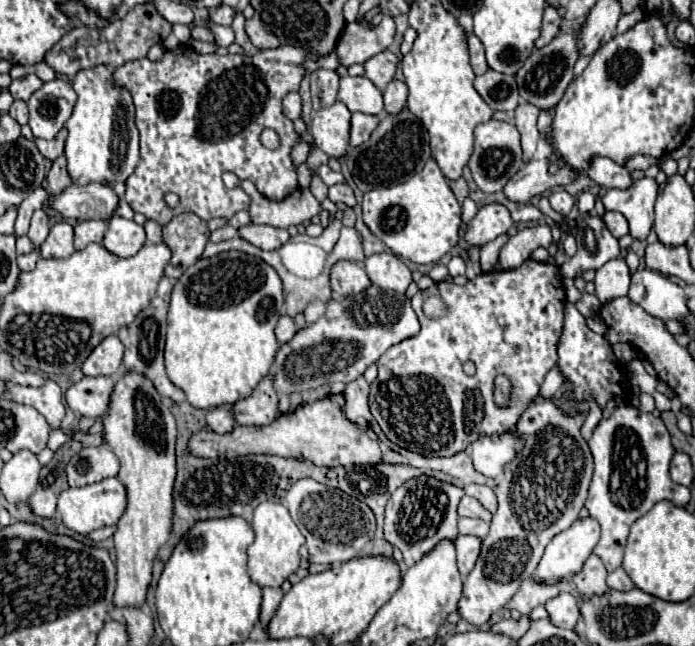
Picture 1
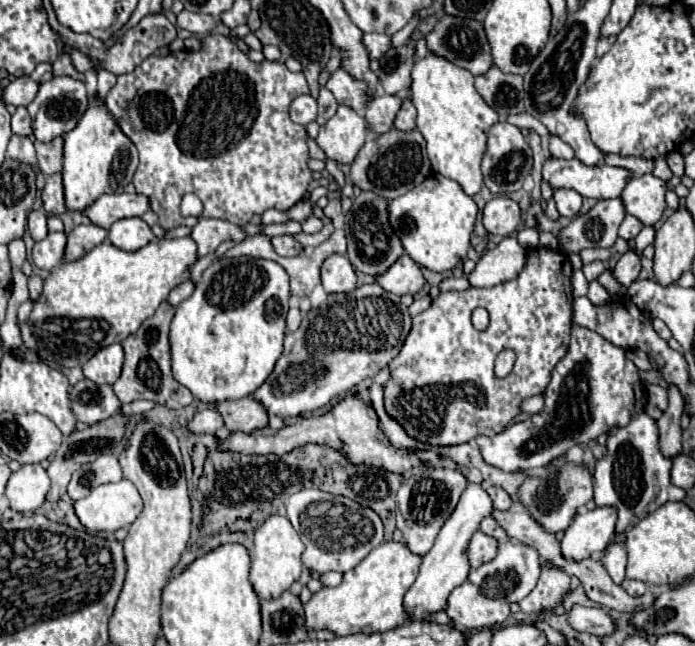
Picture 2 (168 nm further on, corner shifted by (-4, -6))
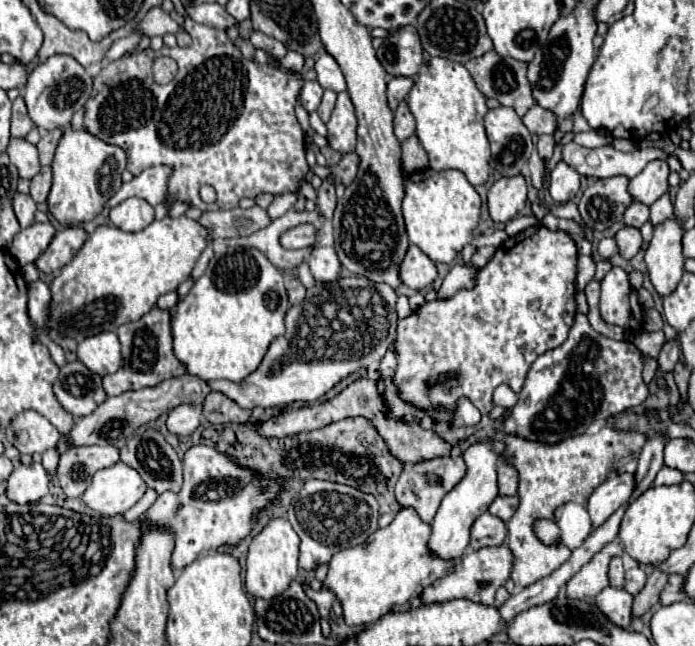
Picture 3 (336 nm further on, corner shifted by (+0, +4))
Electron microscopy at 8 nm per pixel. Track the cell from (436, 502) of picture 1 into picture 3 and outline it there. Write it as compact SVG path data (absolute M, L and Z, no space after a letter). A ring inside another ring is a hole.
M443 456L427 462L413 464L407 474L401 474L395 484L395 496L401 508L413 508L425 524L433 522L433 516L443 500L443 496L465 476L465 462L461 456Z

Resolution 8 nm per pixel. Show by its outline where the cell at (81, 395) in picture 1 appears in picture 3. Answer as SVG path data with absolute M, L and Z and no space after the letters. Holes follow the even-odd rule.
M83 362L65 364L55 384L55 396L59 404L75 418L87 416L107 400L101 376L93 374Z

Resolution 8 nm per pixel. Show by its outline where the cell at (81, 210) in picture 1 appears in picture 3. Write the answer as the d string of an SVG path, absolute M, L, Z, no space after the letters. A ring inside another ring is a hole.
M153 166L147 168L145 172L141 172L139 176L135 176L131 182L123 184L109 200L107 206L113 208L117 204L121 204L127 198L141 198L147 200L151 206L157 206L165 200L165 184L169 180L169 168L165 166Z

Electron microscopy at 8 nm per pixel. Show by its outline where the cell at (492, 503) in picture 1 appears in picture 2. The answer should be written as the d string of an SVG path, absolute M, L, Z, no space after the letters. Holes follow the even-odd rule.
M485 486L485 490L491 496L495 510L509 510L511 508L511 496L505 490L501 490L499 486Z

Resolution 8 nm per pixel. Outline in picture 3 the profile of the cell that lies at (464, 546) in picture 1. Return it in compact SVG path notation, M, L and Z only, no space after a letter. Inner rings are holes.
M485 512L471 526L469 548L477 552L479 548L485 548L485 546L501 546L505 540L505 534L507 534L505 522L497 520L497 516Z

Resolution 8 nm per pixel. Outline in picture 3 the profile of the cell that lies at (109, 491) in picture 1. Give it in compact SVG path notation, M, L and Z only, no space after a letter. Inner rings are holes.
M117 462L111 468L95 472L89 488L81 496L83 502L101 516L117 516L141 500L147 486L133 468Z

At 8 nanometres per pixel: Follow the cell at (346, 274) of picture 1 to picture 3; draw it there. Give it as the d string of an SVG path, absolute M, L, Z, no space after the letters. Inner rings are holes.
M315 246L307 258L311 274L317 282L335 282L341 272L341 262L333 246Z

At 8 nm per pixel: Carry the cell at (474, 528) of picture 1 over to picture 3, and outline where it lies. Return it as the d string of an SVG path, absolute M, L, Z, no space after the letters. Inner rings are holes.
M497 496L497 498L491 502L489 512L491 512L493 516L501 518L503 522L507 522L507 520L513 516L515 508L517 508L517 496L513 496L513 498L507 498L507 496Z

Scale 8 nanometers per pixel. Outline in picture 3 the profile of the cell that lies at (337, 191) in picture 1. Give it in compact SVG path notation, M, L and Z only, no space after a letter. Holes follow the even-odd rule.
M323 180L321 188L317 190L317 208L319 208L319 212L327 220L333 218L333 210L335 210L335 186L329 184L327 180Z

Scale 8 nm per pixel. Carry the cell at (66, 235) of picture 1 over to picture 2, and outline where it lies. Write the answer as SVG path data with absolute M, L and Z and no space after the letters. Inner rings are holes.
M49 232L45 240L35 242L35 246L31 250L33 264L43 270L57 268L63 262L65 242L67 242L67 236L63 232Z

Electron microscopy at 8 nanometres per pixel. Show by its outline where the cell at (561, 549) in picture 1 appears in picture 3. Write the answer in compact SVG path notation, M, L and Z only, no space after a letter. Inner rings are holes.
M625 472L621 476L609 476L593 490L587 500L587 512L591 516L593 528L599 528L621 504L629 500L633 486L633 474Z

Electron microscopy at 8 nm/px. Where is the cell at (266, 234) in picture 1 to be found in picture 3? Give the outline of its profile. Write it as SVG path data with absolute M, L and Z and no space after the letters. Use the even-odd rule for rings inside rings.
M301 224L301 226L287 230L279 238L279 242L283 248L307 248L307 246L315 244L315 236L317 236L317 232L311 224Z

